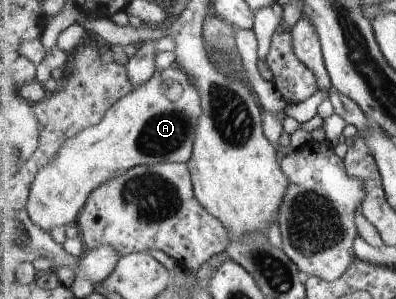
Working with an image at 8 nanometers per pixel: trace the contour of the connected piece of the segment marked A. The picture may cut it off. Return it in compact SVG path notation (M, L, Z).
M179 64L156 71L148 83L118 100L99 124L69 139L57 158L36 176L27 206L33 222L46 231L75 225L88 196L104 182L139 165L188 163L203 114L200 90Z

